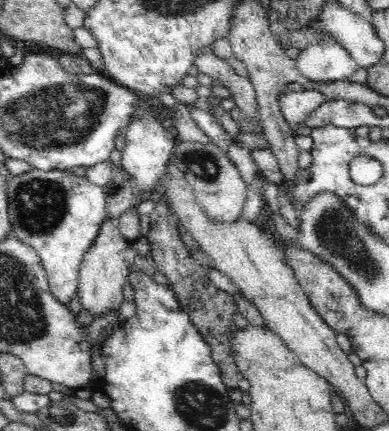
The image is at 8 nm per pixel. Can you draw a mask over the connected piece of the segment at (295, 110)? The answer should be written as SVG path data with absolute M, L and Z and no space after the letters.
M288 87L280 98L281 111L290 130L300 130L304 119L326 100L325 96L314 89Z

